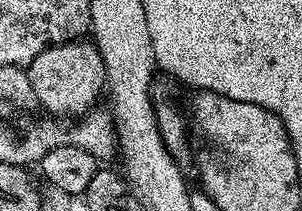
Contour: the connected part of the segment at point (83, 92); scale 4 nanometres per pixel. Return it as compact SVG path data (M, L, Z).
M76 40L73 42L62 42L60 46L50 46L45 52L25 67L29 82L32 85L31 97L36 103L44 106L48 115L60 120L75 120L87 113L96 105L99 93L104 93L107 85L105 76L105 60L101 60L101 52L95 47L94 41Z

